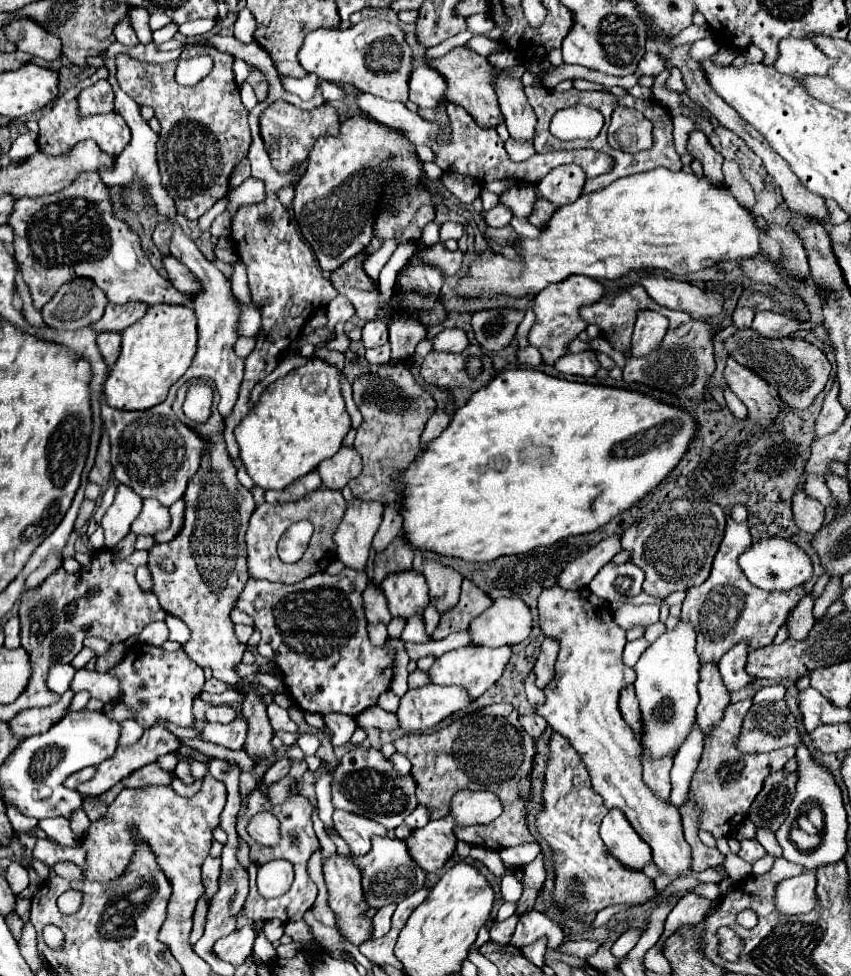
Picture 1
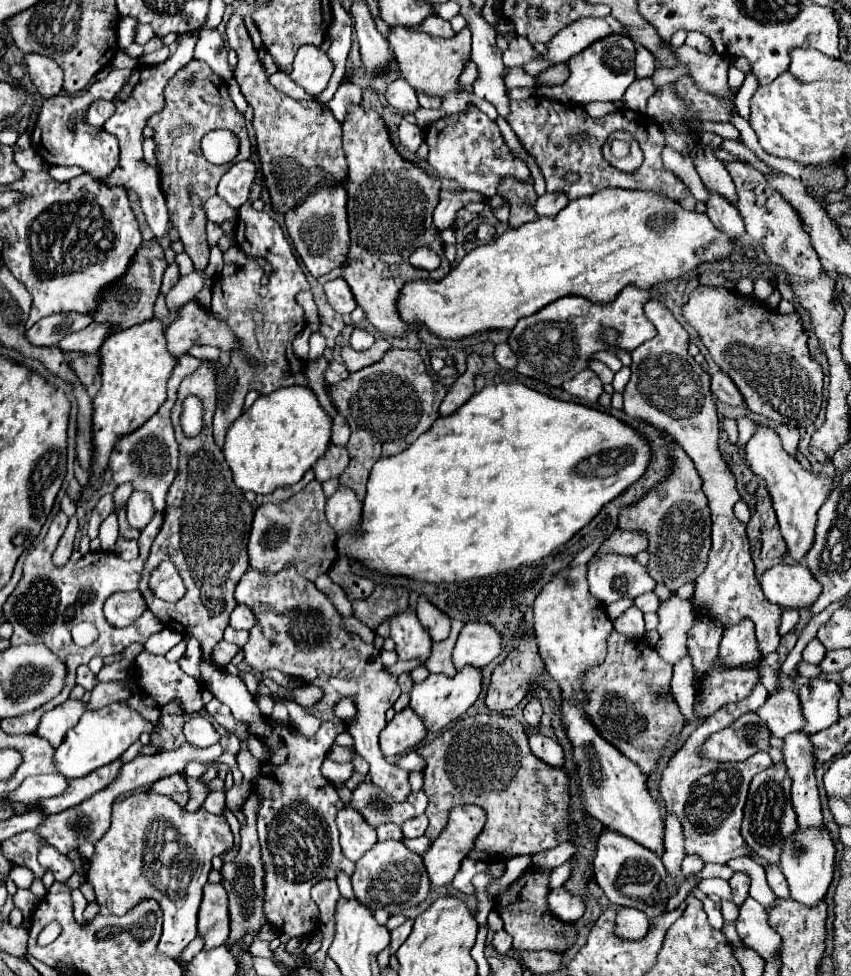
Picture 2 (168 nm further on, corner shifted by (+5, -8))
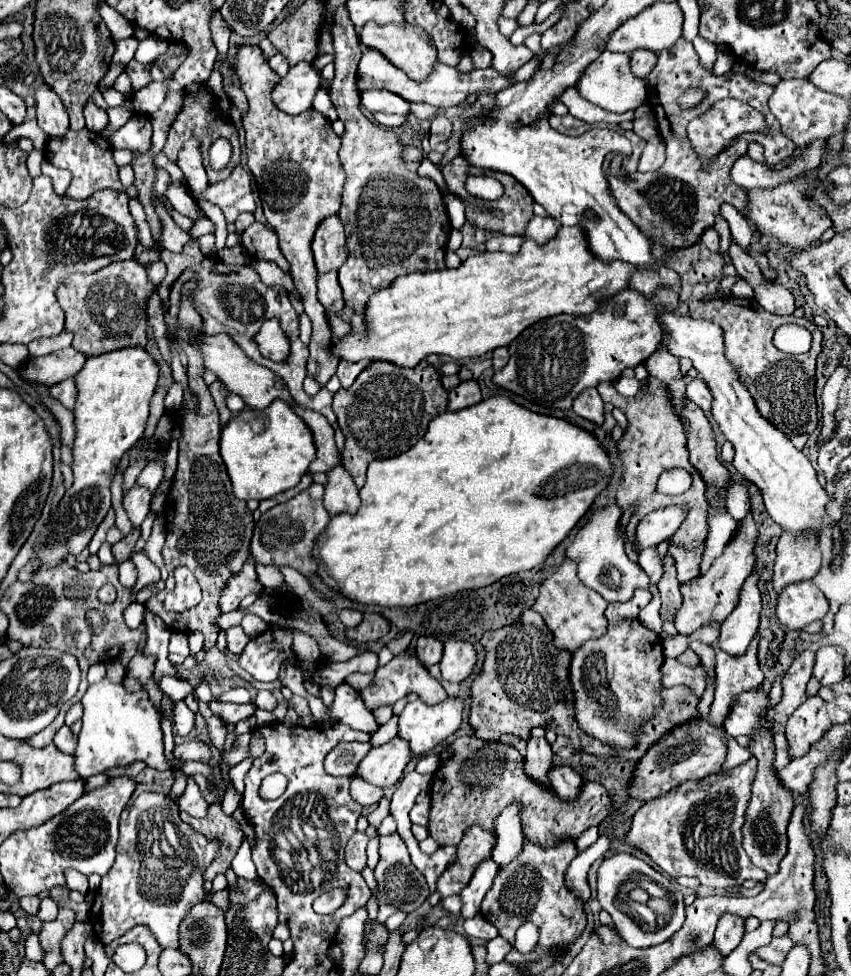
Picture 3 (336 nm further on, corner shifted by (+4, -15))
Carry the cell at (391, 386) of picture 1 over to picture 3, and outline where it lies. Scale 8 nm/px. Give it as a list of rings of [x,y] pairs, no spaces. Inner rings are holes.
[[[425,360],[415,368],[395,368],[395,364],[369,364],[351,388],[339,390],[333,400],[333,412],[345,434],[345,468],[351,472],[357,488],[365,484],[369,462],[377,458],[399,456],[409,450],[427,430],[427,424],[447,410],[447,392],[441,386],[439,372]]]

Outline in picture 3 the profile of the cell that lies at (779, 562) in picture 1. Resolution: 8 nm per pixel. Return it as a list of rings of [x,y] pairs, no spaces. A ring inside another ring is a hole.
[[[799,582],[783,588],[777,598],[777,618],[789,630],[803,630],[829,612],[825,594],[811,582]]]

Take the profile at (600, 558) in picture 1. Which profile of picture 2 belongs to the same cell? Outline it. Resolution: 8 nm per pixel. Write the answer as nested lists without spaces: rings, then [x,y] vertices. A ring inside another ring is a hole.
[[[616,529],[598,549],[598,553],[616,553],[616,555],[636,555],[644,551],[646,535],[644,533],[630,533]]]

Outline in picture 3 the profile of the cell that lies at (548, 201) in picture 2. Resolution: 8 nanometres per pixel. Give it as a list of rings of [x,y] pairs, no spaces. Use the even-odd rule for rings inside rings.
[[[549,216],[547,218],[531,218],[531,222],[527,224],[527,230],[525,230],[525,238],[533,240],[535,244],[539,246],[545,246],[559,230],[559,222],[557,220],[551,220]]]

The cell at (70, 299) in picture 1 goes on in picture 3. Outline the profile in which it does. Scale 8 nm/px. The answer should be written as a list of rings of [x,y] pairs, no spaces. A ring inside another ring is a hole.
[[[61,332],[59,336],[35,340],[35,342],[31,342],[27,348],[29,348],[29,354],[31,354],[31,356],[47,356],[47,354],[53,354],[53,352],[57,352],[57,350],[61,350],[61,348],[71,346],[71,340],[73,340],[73,336],[71,336],[69,332]]]

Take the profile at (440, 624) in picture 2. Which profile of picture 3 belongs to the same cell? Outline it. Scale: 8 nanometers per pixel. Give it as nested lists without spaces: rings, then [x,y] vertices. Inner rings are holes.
[[[423,636],[417,640],[417,658],[425,668],[431,668],[437,664],[443,656],[443,642],[435,640],[431,636]]]

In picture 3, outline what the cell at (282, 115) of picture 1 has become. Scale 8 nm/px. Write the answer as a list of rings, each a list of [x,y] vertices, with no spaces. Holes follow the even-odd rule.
[[[241,46],[237,52],[237,74],[241,78],[241,88],[249,100],[249,112],[243,118],[245,126],[245,146],[247,146],[247,166],[257,180],[263,212],[267,224],[275,230],[279,238],[279,248],[287,258],[293,284],[301,294],[305,314],[313,322],[313,336],[309,342],[309,362],[307,376],[313,376],[321,386],[329,382],[335,374],[339,360],[331,356],[331,330],[325,316],[323,304],[315,298],[317,270],[311,252],[311,240],[323,218],[339,212],[341,188],[345,172],[339,164],[341,138],[331,130],[331,122],[323,118],[317,110],[307,110],[299,116],[287,116],[271,104],[271,88],[279,82],[279,76],[269,68],[267,58],[255,46]]]

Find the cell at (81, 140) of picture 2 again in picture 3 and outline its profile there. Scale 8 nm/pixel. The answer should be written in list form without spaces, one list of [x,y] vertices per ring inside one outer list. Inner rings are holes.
[[[87,128],[83,132],[69,130],[67,132],[67,140],[63,140],[63,142],[49,140],[49,144],[45,148],[45,158],[55,168],[63,168],[63,170],[69,170],[73,174],[71,184],[69,184],[69,188],[65,192],[65,196],[71,198],[71,200],[85,200],[87,196],[91,196],[91,194],[95,194],[97,190],[103,190],[103,188],[125,190],[121,180],[119,180],[119,176],[117,176],[117,164],[113,162],[111,146],[97,132],[91,132]]]

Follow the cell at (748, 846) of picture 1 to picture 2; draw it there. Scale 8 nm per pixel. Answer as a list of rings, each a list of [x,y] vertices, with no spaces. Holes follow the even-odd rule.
[[[734,873],[730,879],[730,887],[734,891],[734,903],[740,907],[742,901],[748,897],[748,887],[750,887],[750,877],[746,873]]]

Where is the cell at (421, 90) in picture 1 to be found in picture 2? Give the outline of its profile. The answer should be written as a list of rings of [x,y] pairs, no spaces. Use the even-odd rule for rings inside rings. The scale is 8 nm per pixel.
[[[398,77],[394,83],[388,85],[386,99],[390,101],[390,105],[394,105],[402,113],[414,113],[416,109],[420,109],[416,89],[410,87],[408,81],[402,77]]]

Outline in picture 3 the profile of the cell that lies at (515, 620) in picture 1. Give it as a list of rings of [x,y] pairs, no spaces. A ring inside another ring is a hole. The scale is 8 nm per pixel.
[[[447,640],[443,648],[443,658],[439,662],[443,680],[449,682],[463,682],[475,666],[475,650],[471,644],[463,640]]]

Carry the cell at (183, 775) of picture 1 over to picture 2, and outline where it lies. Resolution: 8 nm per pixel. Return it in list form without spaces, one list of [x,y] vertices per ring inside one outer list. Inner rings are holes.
[[[184,775],[186,783],[188,783],[188,793],[190,793],[190,799],[186,803],[186,809],[188,811],[194,811],[198,807],[202,807],[204,799],[206,799],[206,785],[204,783],[198,783],[198,779],[192,779],[188,775]]]

